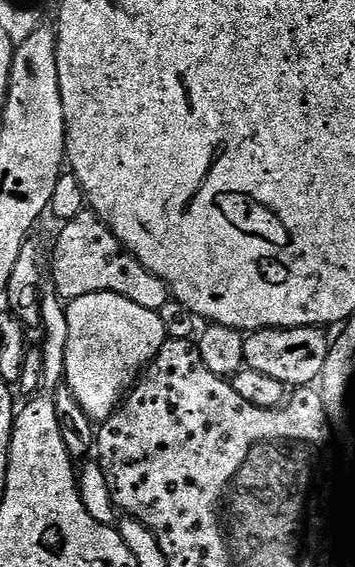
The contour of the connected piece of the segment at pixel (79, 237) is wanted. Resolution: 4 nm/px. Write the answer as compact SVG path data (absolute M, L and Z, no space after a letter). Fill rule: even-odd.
M84 209L78 213L77 216L71 217L63 223L61 232L57 235L57 244L53 247L53 287L52 290L60 295L62 300L68 301L71 299L78 299L79 297L87 297L87 293L119 293L119 297L127 297L127 301L135 301L135 305L143 305L143 309L151 309L152 311L161 313L164 312L164 307L171 303L171 296L169 294L169 287L159 277L155 277L155 273L151 273L142 265L135 256L127 251L118 239L111 233L111 229L102 221L97 214L91 209Z

